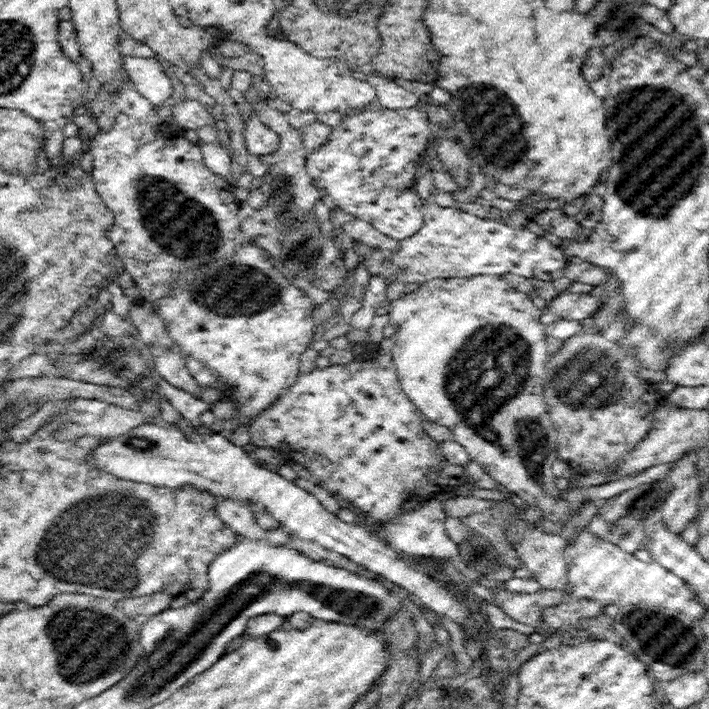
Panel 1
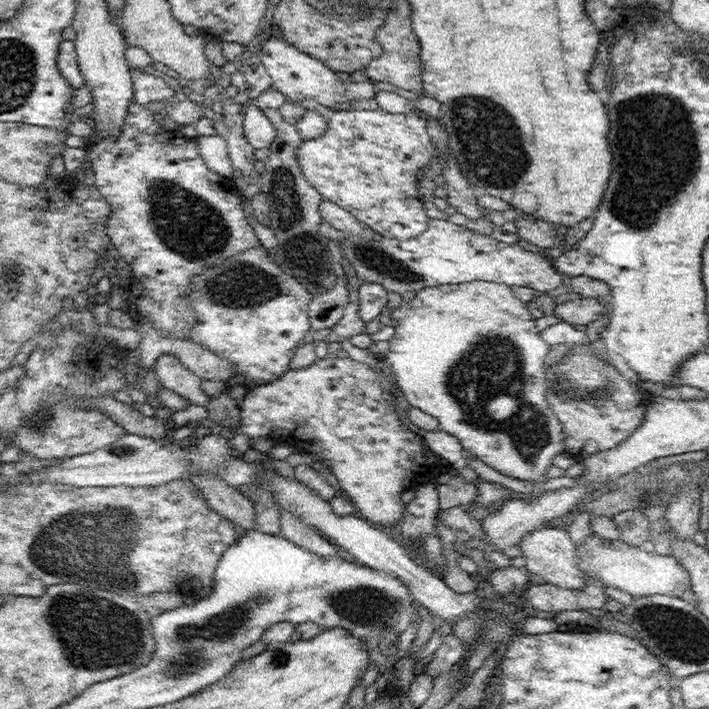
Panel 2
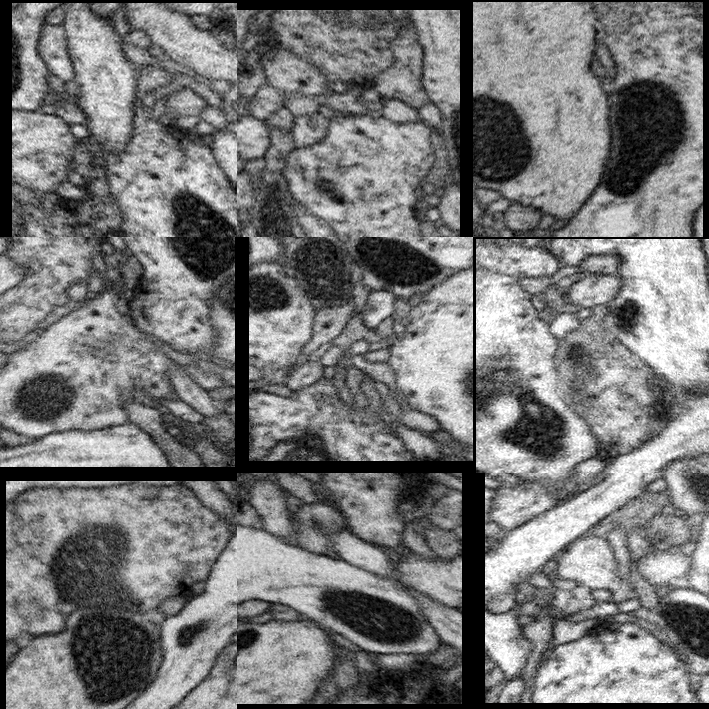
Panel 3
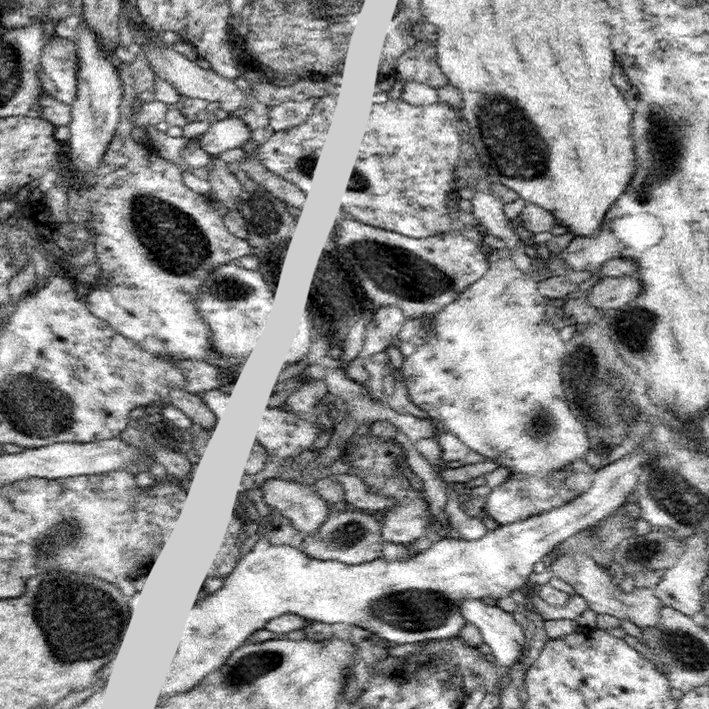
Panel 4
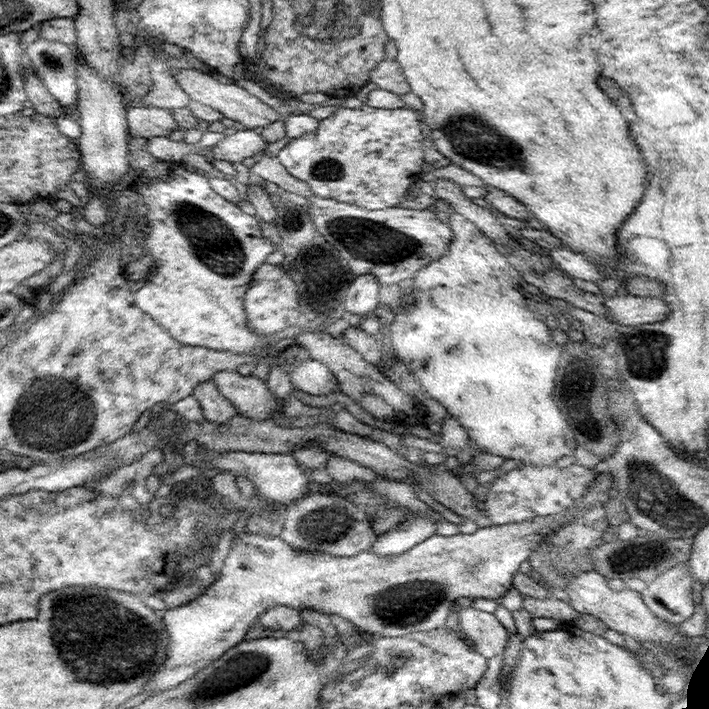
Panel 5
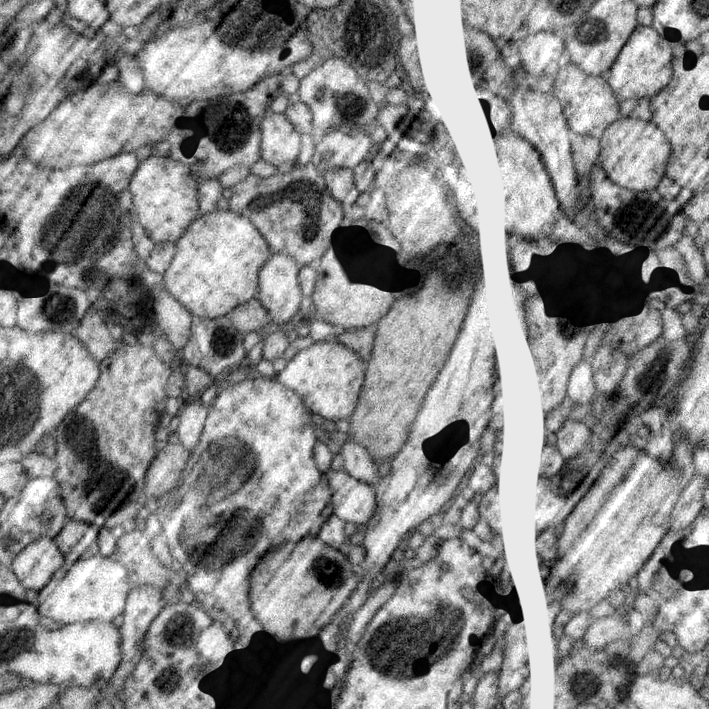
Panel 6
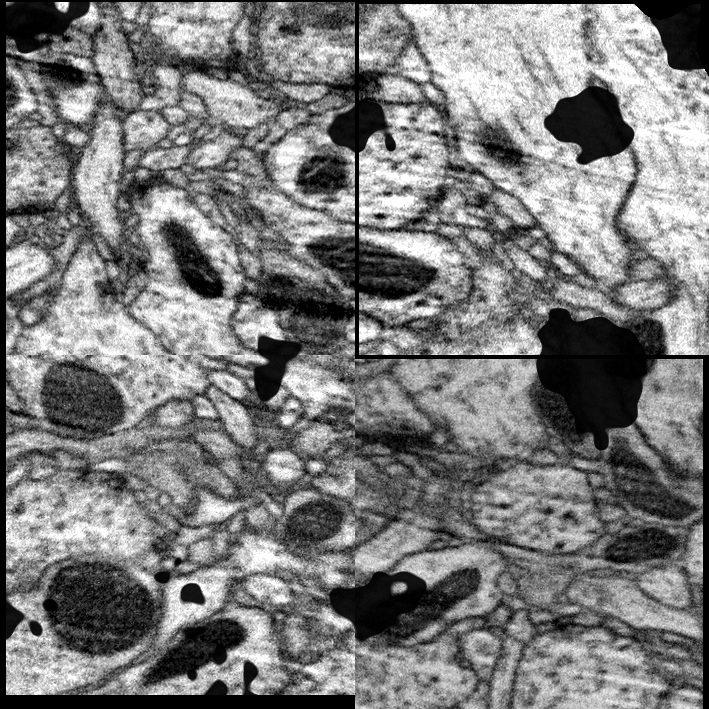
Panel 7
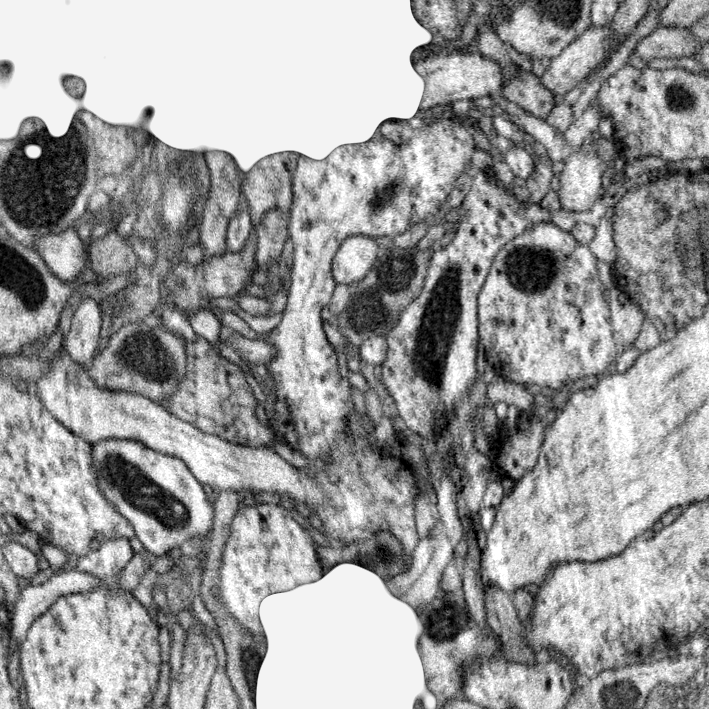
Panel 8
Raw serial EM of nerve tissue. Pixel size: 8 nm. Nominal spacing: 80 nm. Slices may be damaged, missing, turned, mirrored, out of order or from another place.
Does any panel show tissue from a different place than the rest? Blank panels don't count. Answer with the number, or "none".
6

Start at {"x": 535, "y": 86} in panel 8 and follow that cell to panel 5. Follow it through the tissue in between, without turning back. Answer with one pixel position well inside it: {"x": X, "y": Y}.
{"x": 146, "y": 122}

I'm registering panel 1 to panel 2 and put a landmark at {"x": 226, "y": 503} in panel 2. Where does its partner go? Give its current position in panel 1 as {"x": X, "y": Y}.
{"x": 227, "y": 505}

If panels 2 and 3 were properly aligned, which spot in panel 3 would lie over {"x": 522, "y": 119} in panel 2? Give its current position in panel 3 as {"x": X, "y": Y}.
{"x": 526, "y": 110}

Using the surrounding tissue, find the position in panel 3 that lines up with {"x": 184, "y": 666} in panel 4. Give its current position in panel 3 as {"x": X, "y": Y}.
{"x": 175, "y": 670}

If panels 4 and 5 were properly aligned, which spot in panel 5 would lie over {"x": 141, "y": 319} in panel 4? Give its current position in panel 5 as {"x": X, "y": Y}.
{"x": 178, "y": 314}

